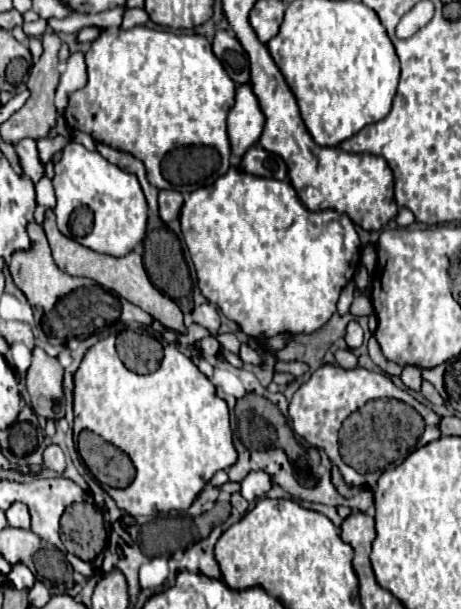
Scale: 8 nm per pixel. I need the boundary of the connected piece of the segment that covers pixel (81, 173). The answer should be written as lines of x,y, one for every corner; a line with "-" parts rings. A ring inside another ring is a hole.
69,142
63,148
63,158
55,164
55,196
57,196
57,227
65,236
69,232
69,218
77,206
89,206
93,210
93,230
79,240
79,244
109,256
127,256
137,244
142,243
147,226
147,206
141,186
133,174
125,174
121,168
107,162
99,152
89,152
77,142

